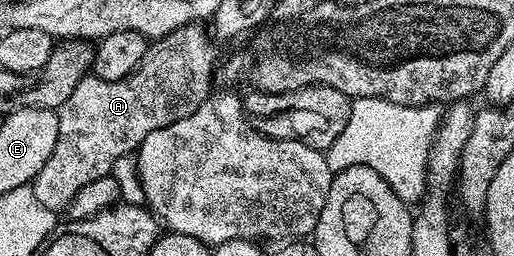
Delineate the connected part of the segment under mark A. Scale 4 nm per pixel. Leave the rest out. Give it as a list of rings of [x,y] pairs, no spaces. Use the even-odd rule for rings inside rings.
[[[200,25],[184,26],[165,38],[152,43],[141,66],[123,80],[108,82],[87,76],[79,80],[75,92],[67,96],[59,116],[59,140],[55,140],[55,152],[47,164],[33,177],[32,188],[39,204],[54,212],[64,211],[75,200],[76,193],[100,177],[112,175],[113,166],[119,159],[132,155],[138,146],[159,128],[175,120],[183,120],[206,102],[215,86],[215,67],[218,65],[217,50],[209,43],[210,35],[201,31]]]

